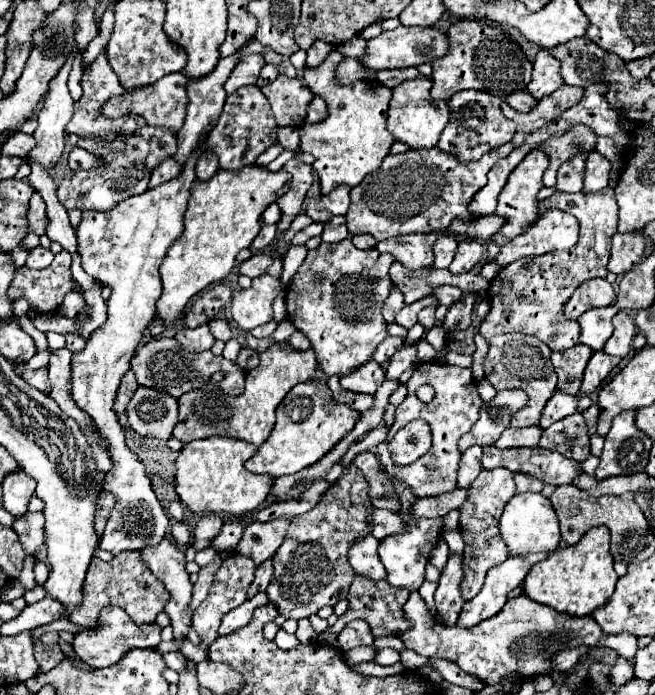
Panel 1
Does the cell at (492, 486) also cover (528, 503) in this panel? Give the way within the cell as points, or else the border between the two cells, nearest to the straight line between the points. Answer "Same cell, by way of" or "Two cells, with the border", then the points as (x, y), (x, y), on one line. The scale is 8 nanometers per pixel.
Two cells, with the border (510, 557), (499, 530), (499, 520), (503, 515), (507, 502), (516, 495)

